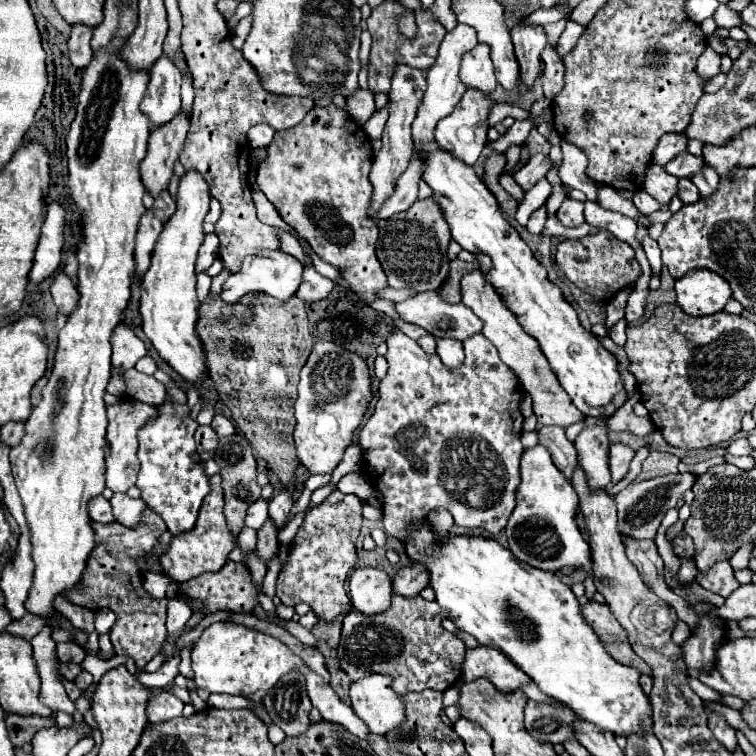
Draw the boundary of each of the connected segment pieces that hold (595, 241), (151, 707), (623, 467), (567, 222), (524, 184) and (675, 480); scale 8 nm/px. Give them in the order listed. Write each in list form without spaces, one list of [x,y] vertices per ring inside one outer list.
[[[601,230],[597,234],[589,234],[580,240],[562,240],[556,248],[556,266],[566,274],[566,278],[570,282],[574,282],[580,290],[588,292],[588,294],[606,294],[612,296],[616,294],[620,288],[624,288],[626,284],[632,284],[634,280],[638,280],[640,276],[640,264],[634,258],[634,250],[628,248],[626,244],[620,244],[618,239],[612,236],[609,232]]]
[[[160,692],[148,700],[148,720],[150,722],[164,722],[176,716],[182,716],[184,702],[170,692]]]
[[[614,444],[610,446],[610,470],[612,470],[612,484],[620,482],[626,472],[628,472],[628,466],[634,458],[634,450],[630,446],[624,446],[624,444]]]
[[[566,198],[556,216],[564,226],[570,226],[570,228],[580,226],[580,224],[584,224],[584,204],[578,200]]]
[[[534,154],[534,156],[528,160],[528,164],[514,174],[514,180],[518,182],[520,188],[530,190],[538,180],[546,178],[546,174],[548,174],[548,170],[550,170],[552,166],[554,166],[554,164],[552,164],[550,156],[546,156],[546,154]]]
[[[692,472],[684,474],[668,474],[658,476],[644,482],[634,482],[628,488],[624,488],[614,500],[618,508],[618,532],[620,536],[632,536],[640,540],[652,540],[658,532],[658,526],[664,518],[664,514],[676,506],[678,496],[682,496],[688,488],[692,488],[696,476]]]

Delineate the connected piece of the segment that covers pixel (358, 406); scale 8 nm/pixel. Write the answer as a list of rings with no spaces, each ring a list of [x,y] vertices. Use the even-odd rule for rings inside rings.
[[[320,340],[300,372],[298,400],[296,400],[296,430],[294,442],[300,462],[310,474],[332,474],[342,460],[344,450],[352,444],[352,436],[360,426],[370,400],[370,368],[358,354],[334,344]]]

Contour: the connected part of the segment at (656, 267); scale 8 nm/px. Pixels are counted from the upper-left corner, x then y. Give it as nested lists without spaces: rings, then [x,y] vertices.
[[[646,234],[644,240],[642,240],[642,248],[644,248],[646,256],[648,256],[648,262],[650,262],[652,270],[658,274],[658,272],[662,270],[662,260],[660,260],[660,248],[658,248],[656,240],[652,240],[652,238]]]

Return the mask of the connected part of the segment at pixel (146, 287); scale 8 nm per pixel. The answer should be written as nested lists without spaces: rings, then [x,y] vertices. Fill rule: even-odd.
[[[186,172],[184,178],[180,178],[180,188],[178,188],[178,200],[176,200],[176,212],[172,218],[164,224],[164,230],[156,242],[156,248],[152,252],[152,266],[142,278],[140,290],[140,314],[142,314],[142,328],[144,334],[150,338],[158,354],[188,382],[198,382],[200,376],[206,372],[206,358],[202,350],[202,340],[196,334],[196,320],[198,320],[198,300],[196,300],[196,274],[194,274],[194,264],[196,264],[196,252],[204,240],[202,224],[204,216],[208,214],[210,206],[210,190],[204,178],[198,172]]]

